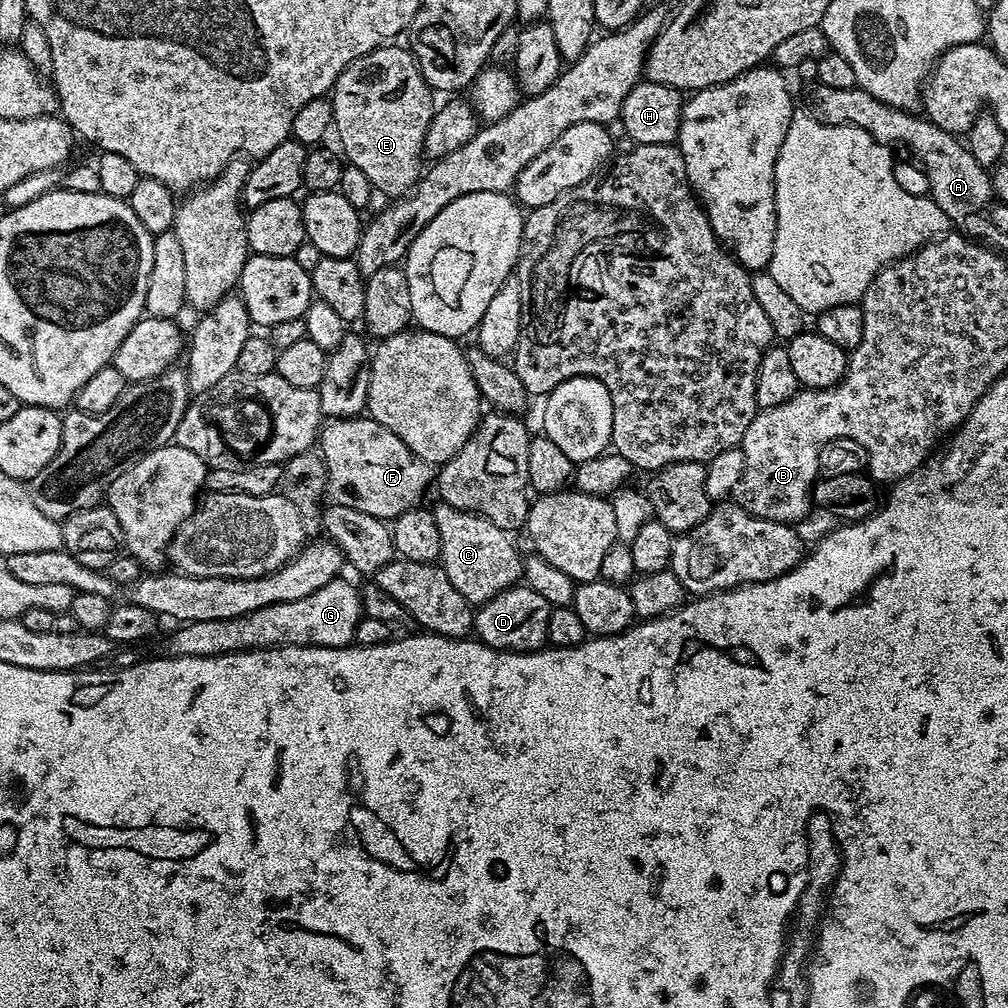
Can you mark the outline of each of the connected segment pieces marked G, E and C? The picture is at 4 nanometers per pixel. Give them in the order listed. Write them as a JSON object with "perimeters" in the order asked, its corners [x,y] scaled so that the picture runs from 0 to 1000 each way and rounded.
{"perimeters":[[[[334,573],[323,577],[317,585],[312,585],[304,593],[296,593],[296,597],[276,597],[272,601],[264,601],[260,605],[252,605],[243,611],[217,615],[216,617],[180,618],[179,623],[167,635],[165,643],[168,651],[219,651],[225,647],[245,647],[248,643],[272,643],[284,639],[304,641],[311,639],[316,643],[344,643],[353,634],[353,622],[359,614],[358,595],[354,580],[349,580],[342,573]]],[[[393,46],[373,48],[347,62],[347,65],[343,65],[343,69],[339,69],[339,73],[333,78],[327,98],[331,130],[335,137],[339,137],[340,158],[346,163],[355,165],[355,169],[359,169],[359,173],[367,177],[374,191],[382,190],[385,196],[396,196],[402,194],[419,174],[417,159],[419,160],[421,155],[423,129],[429,120],[431,91],[422,81],[413,57],[408,51],[404,47],[389,47]]],[[[439,498],[428,505],[431,518],[435,518],[435,530],[438,530],[438,546],[436,559],[450,585],[458,589],[465,599],[475,601],[496,587],[509,582],[520,570],[518,549],[512,545],[509,533],[481,512],[446,502]]]]}

